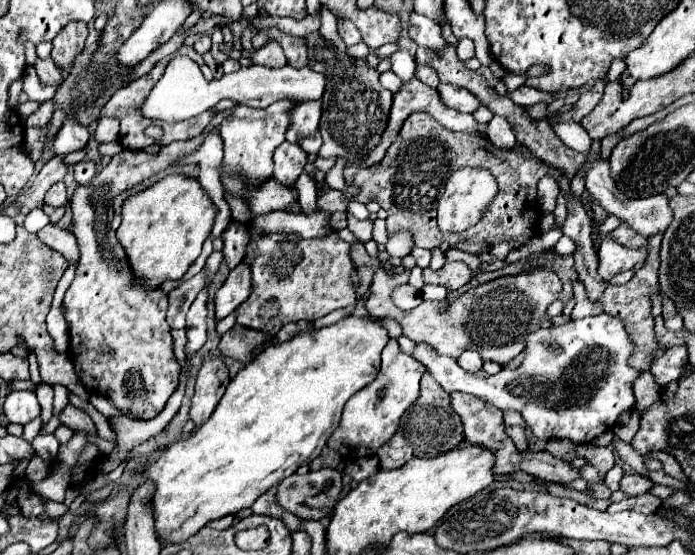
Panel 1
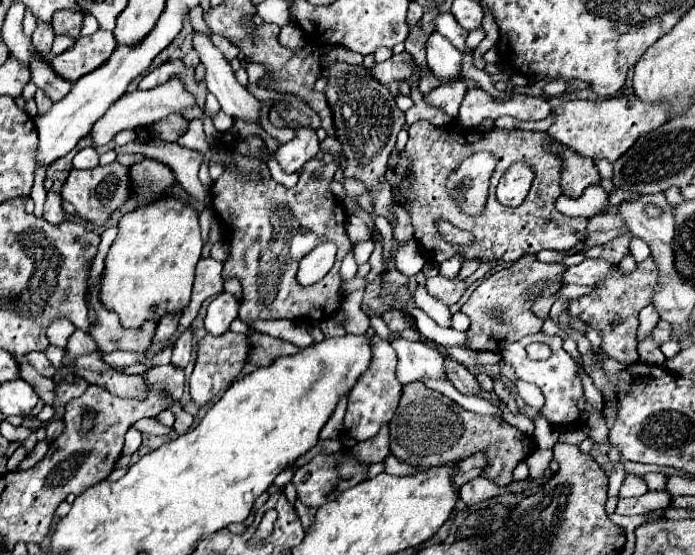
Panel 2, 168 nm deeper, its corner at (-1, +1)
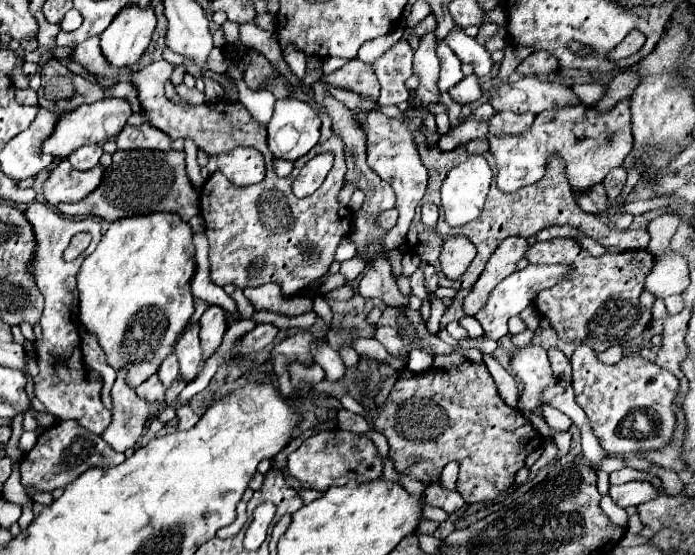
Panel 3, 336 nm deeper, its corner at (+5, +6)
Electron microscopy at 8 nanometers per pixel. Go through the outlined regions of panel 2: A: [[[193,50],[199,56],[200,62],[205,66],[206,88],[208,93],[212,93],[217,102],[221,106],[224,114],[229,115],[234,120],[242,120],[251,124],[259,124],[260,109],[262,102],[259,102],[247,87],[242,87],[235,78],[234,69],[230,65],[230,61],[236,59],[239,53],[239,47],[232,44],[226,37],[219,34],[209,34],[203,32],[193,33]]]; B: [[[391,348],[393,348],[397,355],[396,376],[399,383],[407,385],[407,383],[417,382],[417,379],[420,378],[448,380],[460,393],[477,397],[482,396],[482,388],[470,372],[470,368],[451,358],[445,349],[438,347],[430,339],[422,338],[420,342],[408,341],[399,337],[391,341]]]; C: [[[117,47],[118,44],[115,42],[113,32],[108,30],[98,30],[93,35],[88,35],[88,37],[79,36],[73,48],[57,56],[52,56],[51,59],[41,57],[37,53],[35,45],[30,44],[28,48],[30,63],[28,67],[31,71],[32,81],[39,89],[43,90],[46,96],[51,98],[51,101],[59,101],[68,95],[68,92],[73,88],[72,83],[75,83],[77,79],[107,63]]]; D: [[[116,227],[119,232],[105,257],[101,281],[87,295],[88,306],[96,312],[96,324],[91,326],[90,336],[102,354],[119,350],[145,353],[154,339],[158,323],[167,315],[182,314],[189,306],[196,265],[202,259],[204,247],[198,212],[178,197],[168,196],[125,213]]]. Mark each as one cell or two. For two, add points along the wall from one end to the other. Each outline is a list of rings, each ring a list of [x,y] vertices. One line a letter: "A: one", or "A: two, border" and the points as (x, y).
A: two, border (211, 34), (211, 42), (229, 63)
B: two, border (420, 342), (436, 350), (442, 356), (447, 379)
C: two, border (51, 59), (50, 64), (52, 68), (71, 83)
D: two, border (100, 283), (100, 302), (118, 317), (124, 328), (138, 329), (146, 321), (157, 324)

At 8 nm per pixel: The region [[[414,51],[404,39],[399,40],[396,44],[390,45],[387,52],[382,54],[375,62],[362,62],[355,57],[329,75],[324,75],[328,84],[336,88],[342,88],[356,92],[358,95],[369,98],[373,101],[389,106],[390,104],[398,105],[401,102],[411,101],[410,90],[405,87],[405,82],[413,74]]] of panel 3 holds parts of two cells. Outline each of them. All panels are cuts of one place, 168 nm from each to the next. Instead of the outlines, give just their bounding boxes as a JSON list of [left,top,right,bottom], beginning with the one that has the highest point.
[[372,39,414,106],[324,57,380,101]]

